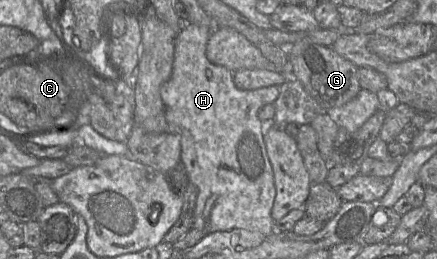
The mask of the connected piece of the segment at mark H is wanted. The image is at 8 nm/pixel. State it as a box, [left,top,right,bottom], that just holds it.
[160,23,280,235]

